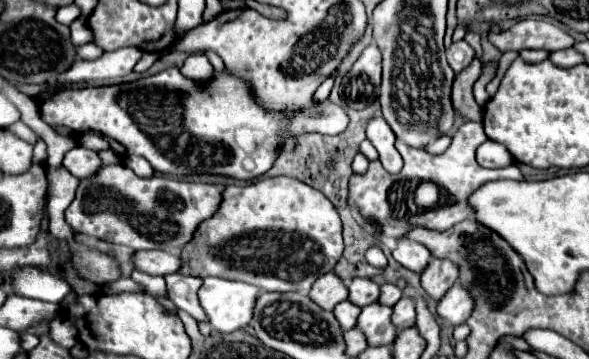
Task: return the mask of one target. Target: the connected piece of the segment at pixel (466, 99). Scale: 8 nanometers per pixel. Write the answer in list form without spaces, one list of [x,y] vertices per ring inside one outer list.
[[[474,58],[474,62],[456,76],[452,88],[454,110],[466,116],[468,120],[482,120],[482,108],[476,104],[472,92],[472,86],[478,80],[478,76],[480,76],[480,60]]]

